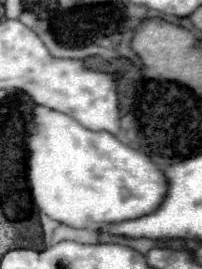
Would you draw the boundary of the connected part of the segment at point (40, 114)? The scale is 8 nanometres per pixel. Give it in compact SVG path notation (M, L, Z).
M34 108L34 130L28 138L28 178L36 206L56 222L90 228L136 220L158 210L168 180L148 154L122 144L108 132L92 132L66 114Z

